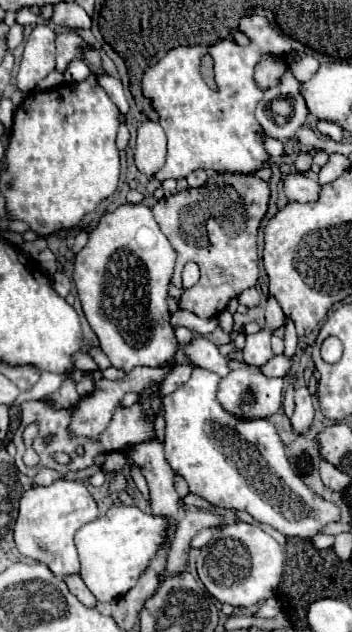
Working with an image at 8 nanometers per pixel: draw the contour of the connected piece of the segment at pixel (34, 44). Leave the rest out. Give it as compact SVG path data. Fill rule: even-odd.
M46 23L34 25L18 71L18 89L30 93L48 73L54 71L54 31Z

